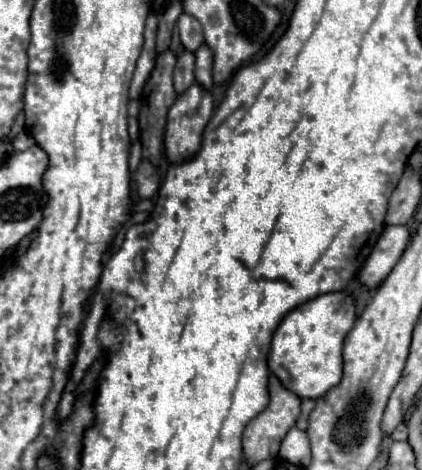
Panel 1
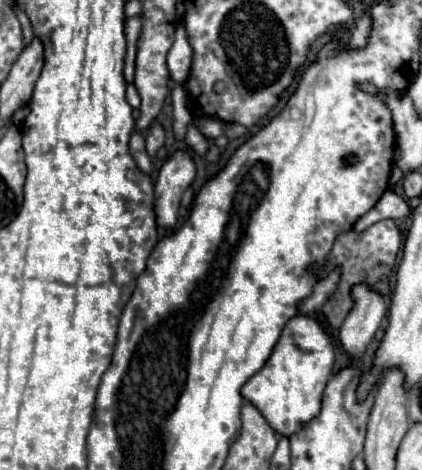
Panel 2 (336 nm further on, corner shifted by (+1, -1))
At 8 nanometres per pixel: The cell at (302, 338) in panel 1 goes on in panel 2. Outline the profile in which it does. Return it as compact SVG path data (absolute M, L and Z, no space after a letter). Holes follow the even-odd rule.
M297 314L285 324L269 360L257 374L253 374L245 382L241 394L245 400L249 400L261 410L261 414L267 418L267 422L277 434L291 436L295 434L295 430L301 430L311 418L319 414L321 394L325 390L327 380L331 378L333 362L333 342L325 334L323 326L311 316Z

